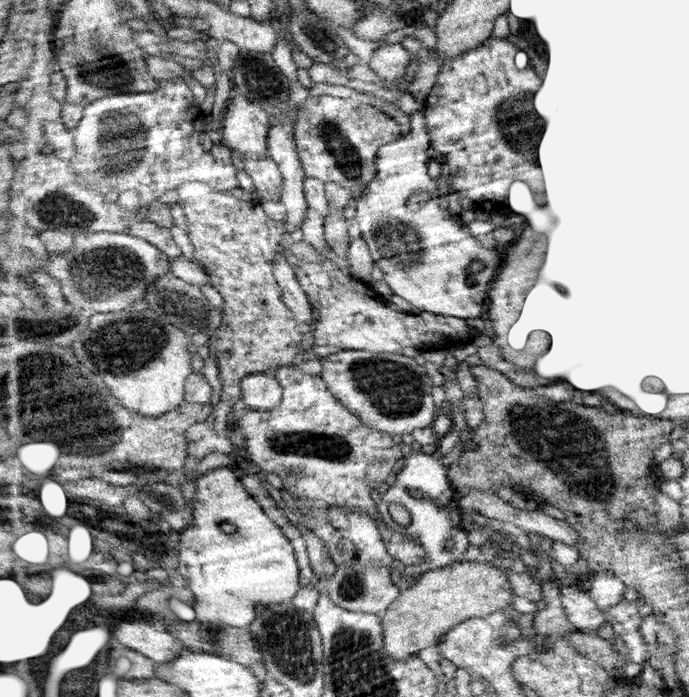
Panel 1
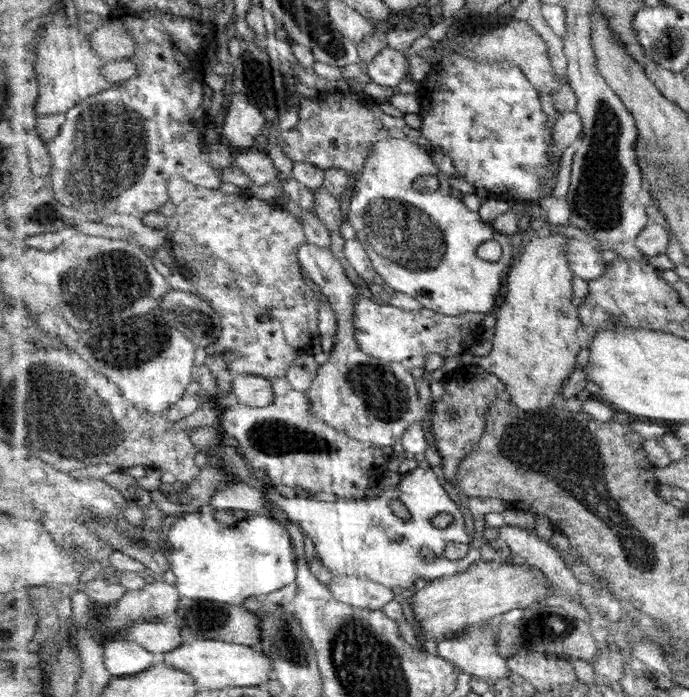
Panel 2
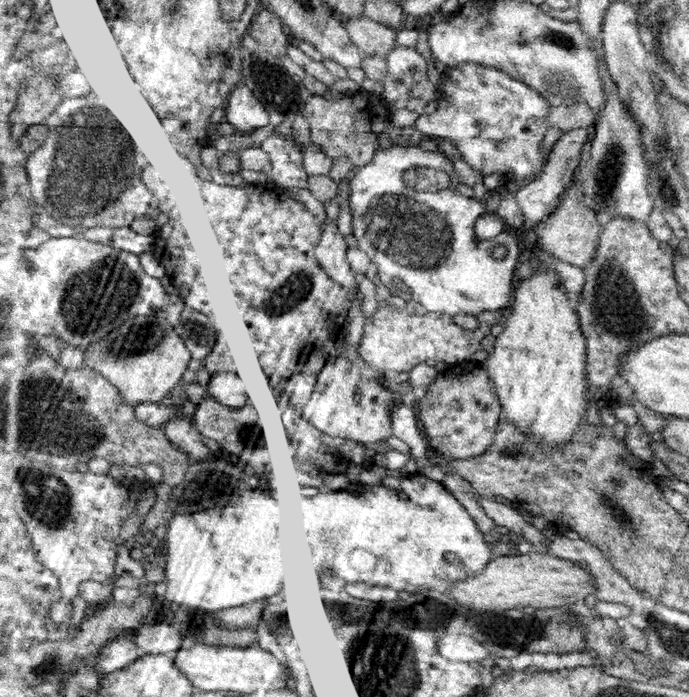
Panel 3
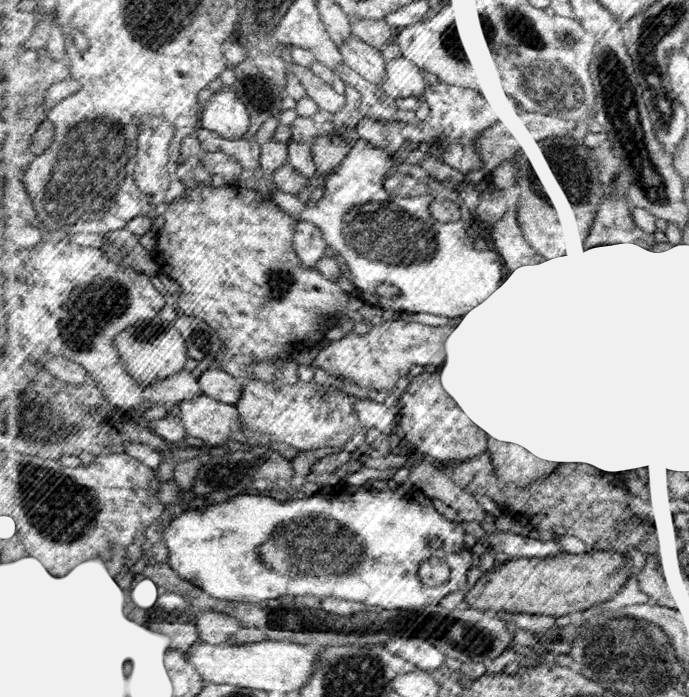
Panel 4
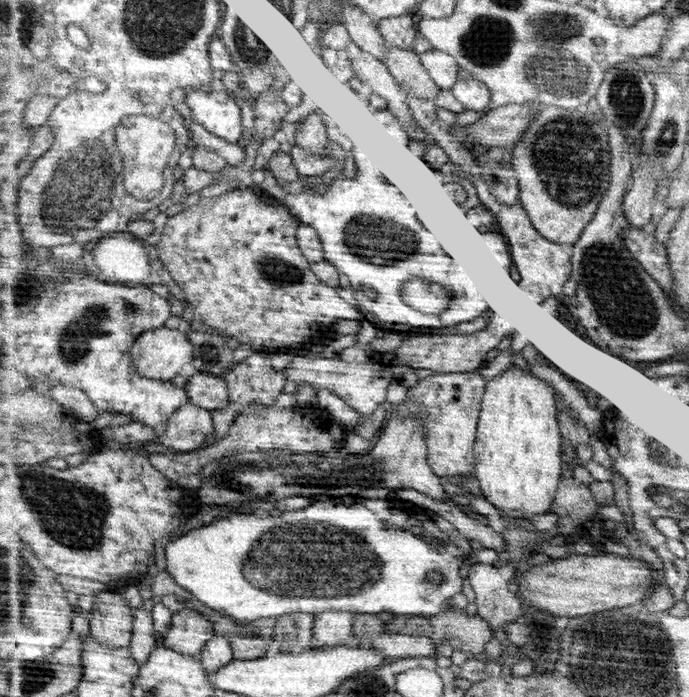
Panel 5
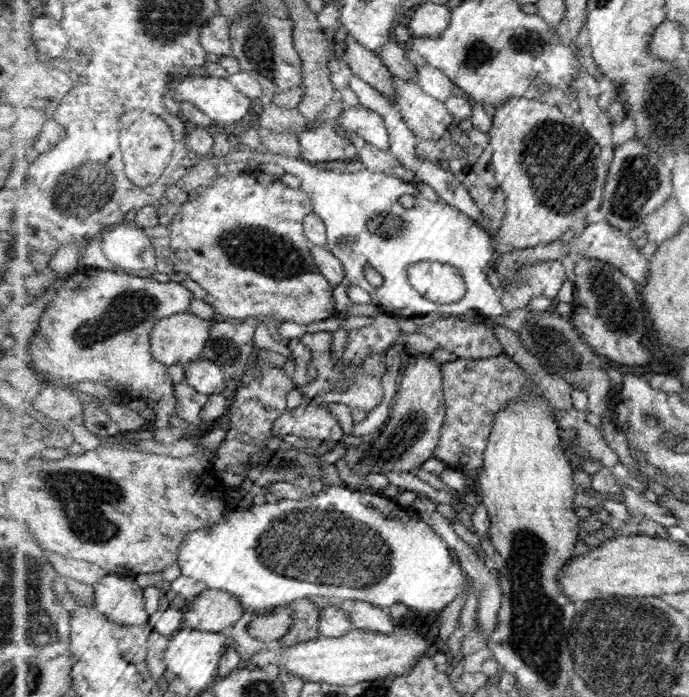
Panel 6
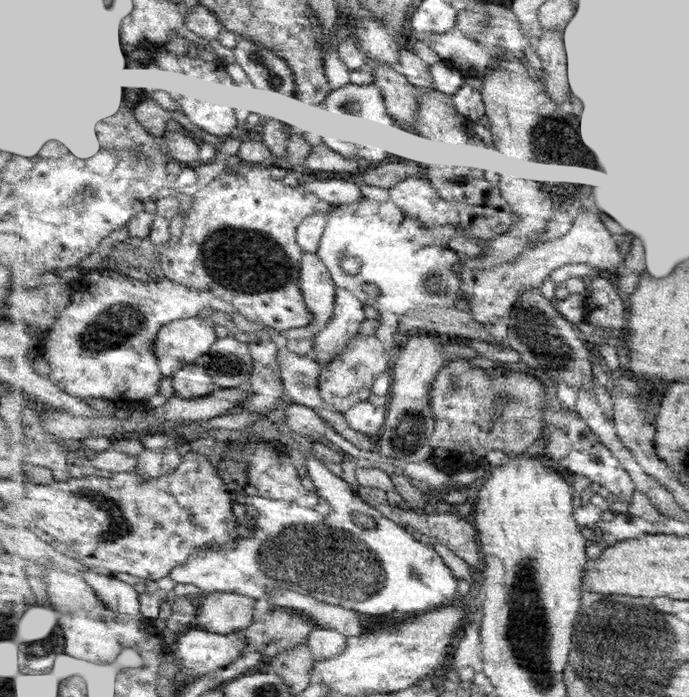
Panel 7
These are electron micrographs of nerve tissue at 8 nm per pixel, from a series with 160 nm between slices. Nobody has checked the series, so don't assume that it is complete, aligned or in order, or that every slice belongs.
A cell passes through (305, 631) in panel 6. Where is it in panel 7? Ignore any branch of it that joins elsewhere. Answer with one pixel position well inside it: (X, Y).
(295, 666)

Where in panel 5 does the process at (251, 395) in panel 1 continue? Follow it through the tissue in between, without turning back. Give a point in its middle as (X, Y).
(209, 392)

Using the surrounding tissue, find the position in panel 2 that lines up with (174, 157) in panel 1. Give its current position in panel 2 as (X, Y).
(171, 160)

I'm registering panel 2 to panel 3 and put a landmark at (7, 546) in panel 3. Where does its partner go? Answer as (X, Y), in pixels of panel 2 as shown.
(15, 543)

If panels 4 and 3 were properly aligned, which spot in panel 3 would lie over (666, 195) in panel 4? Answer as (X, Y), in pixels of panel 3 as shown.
(674, 192)

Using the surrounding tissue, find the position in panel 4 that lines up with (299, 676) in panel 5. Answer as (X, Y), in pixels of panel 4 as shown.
(302, 665)

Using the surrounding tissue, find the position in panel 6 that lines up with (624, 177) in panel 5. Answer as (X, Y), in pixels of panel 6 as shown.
(616, 185)

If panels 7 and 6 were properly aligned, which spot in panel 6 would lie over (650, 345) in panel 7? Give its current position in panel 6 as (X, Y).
(650, 343)

